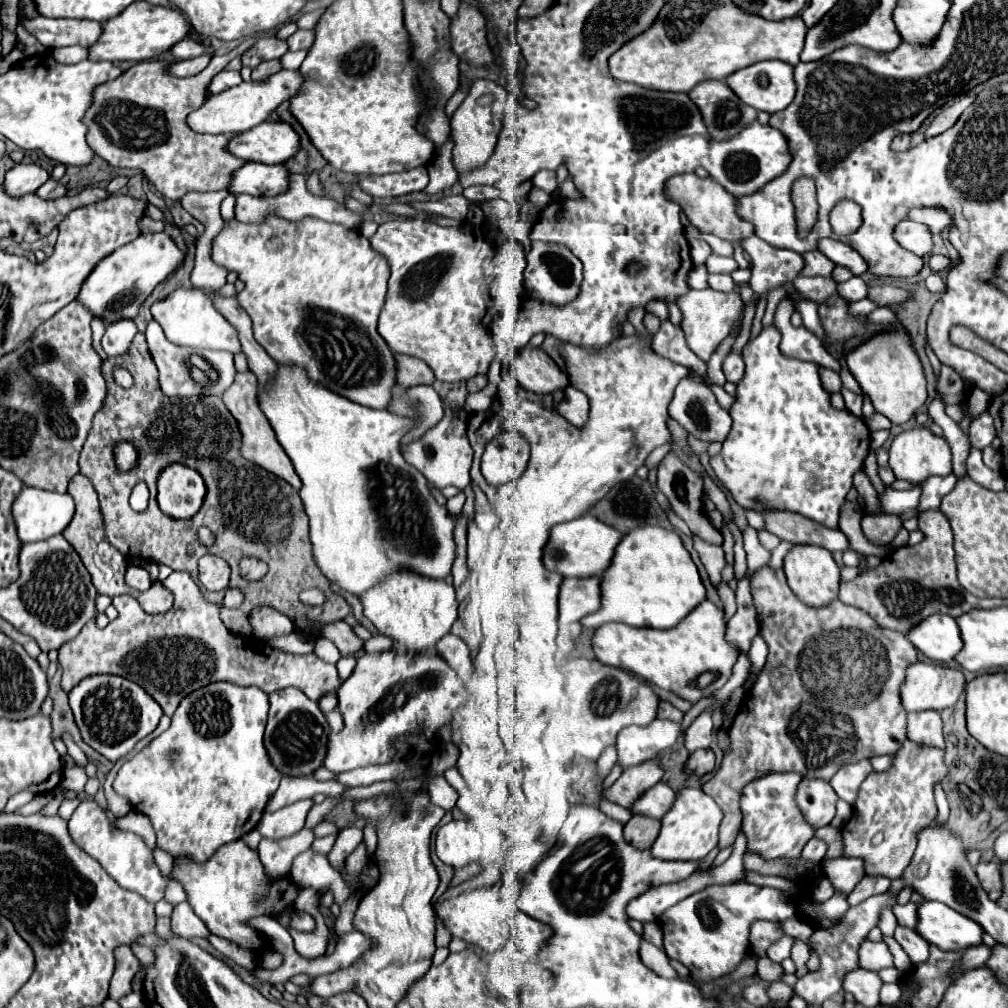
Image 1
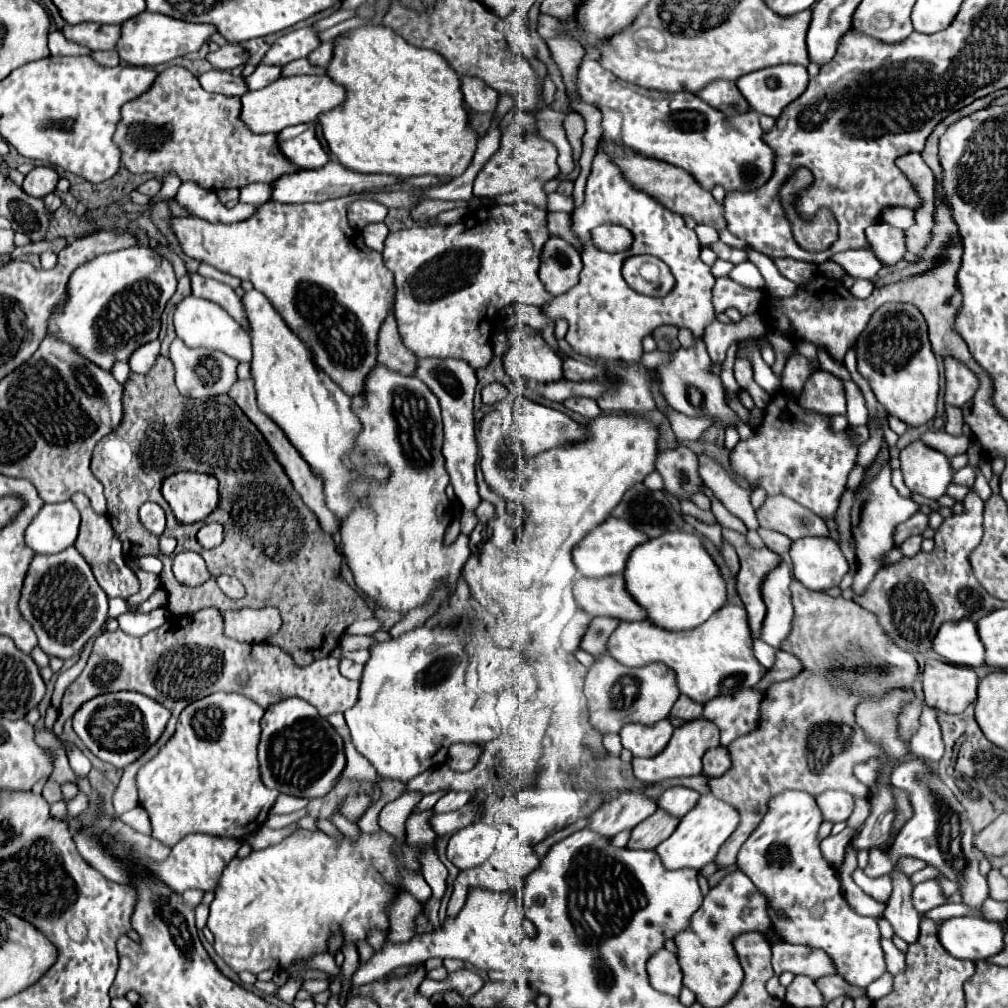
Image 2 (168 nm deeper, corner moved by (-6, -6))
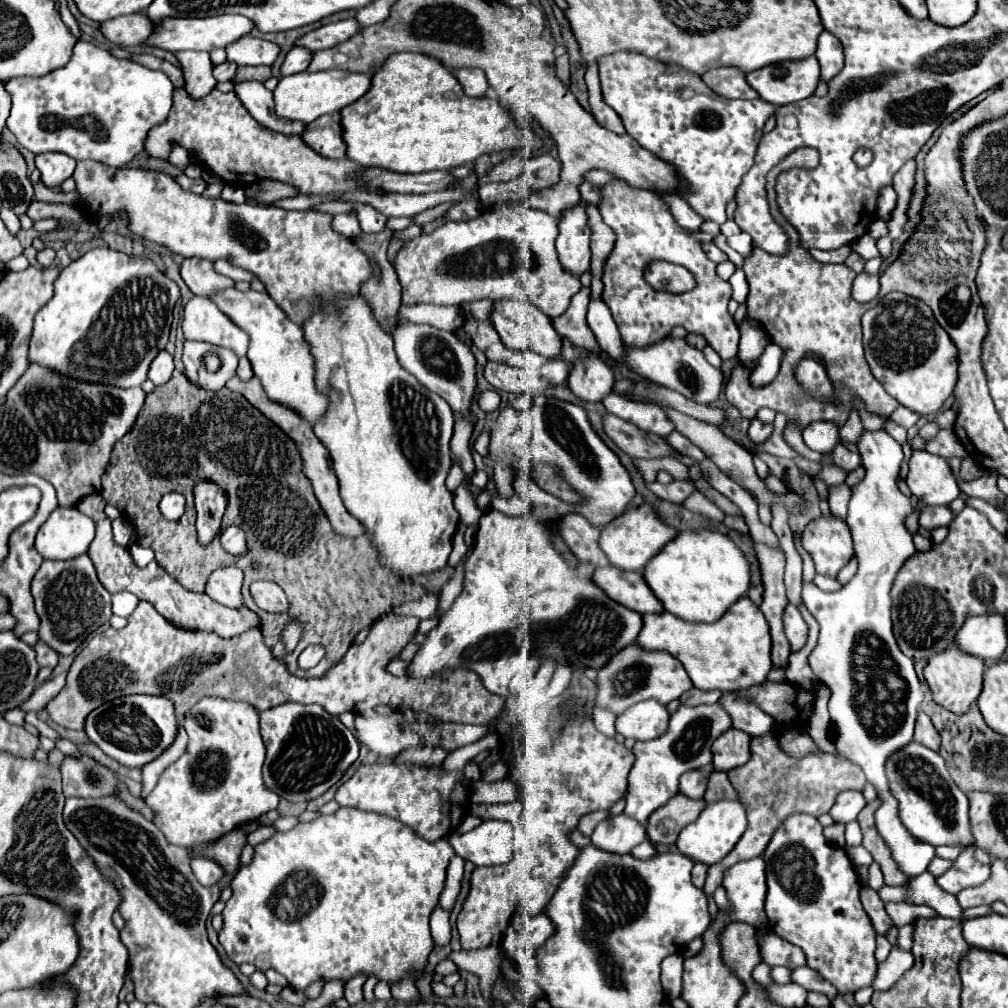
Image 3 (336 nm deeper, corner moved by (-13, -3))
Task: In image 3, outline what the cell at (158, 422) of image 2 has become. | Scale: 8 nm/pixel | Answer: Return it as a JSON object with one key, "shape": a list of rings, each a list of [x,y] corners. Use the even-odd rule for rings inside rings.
{"shape":[[[179,370],[173,372],[171,380],[167,384],[155,386],[153,392],[147,394],[145,406],[139,412],[135,426],[129,434],[125,434],[113,448],[109,466],[103,474],[103,490],[101,496],[107,500],[107,504],[113,504],[123,512],[123,516],[135,526],[137,530],[137,544],[149,546],[155,552],[155,560],[169,576],[173,576],[183,588],[191,592],[203,592],[207,578],[217,568],[225,566],[237,566],[245,570],[245,582],[243,582],[243,600],[245,606],[259,614],[261,618],[261,630],[264,642],[271,652],[279,658],[283,654],[283,642],[281,632],[287,626],[289,620],[301,620],[303,624],[303,636],[297,648],[287,656],[287,668],[291,674],[313,678],[321,676],[327,668],[337,664],[341,656],[351,646],[355,634],[381,618],[387,610],[391,610],[393,604],[401,604],[403,598],[403,586],[397,576],[385,576],[381,568],[377,568],[377,560],[373,560],[373,548],[369,548],[369,540],[363,536],[347,538],[333,532],[325,512],[321,510],[317,498],[313,496],[309,480],[301,472],[301,456],[297,452],[297,446],[293,440],[287,444],[287,436],[275,426],[271,420],[267,420],[257,408],[253,408],[241,394],[221,388],[219,392],[209,392],[195,388],[185,374]],[[199,480],[215,480],[227,490],[229,506],[225,510],[223,522],[225,526],[239,526],[245,532],[247,538],[247,554],[233,556],[227,554],[221,544],[201,544],[197,540],[195,530],[195,508],[193,508],[193,484]],[[165,492],[181,492],[187,498],[185,514],[177,522],[169,522],[161,516],[157,504]],[[251,562],[261,562],[261,570],[251,570]],[[253,580],[271,580],[279,584],[289,600],[289,612],[283,614],[271,614],[255,606],[249,586]],[[319,644],[327,650],[323,660],[311,668],[303,670],[297,666],[299,654],[309,646]]]}

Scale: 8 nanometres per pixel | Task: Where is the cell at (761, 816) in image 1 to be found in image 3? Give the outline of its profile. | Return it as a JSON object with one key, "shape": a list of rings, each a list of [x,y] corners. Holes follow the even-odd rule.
{"shape":[[[795,812],[793,816],[785,818],[781,828],[777,828],[761,858],[765,860],[765,874],[767,874],[765,912],[769,916],[771,928],[783,940],[799,946],[807,954],[809,968],[815,968],[841,994],[853,994],[865,986],[871,986],[879,968],[875,960],[877,932],[871,924],[871,918],[867,916],[867,912],[859,902],[861,884],[853,862],[847,858],[847,852],[837,846],[833,848],[833,844],[825,840],[823,826],[815,816],[805,812]]]}

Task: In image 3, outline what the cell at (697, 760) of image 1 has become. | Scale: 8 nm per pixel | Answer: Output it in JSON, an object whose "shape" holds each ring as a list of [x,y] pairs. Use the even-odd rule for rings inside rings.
{"shape":[[[735,728],[723,732],[713,742],[713,768],[729,772],[737,766],[743,766],[749,760],[749,736],[737,732]]]}

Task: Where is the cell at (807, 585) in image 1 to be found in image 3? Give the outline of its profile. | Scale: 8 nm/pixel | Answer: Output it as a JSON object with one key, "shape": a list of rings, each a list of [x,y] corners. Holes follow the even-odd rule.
{"shape":[[[819,516],[811,520],[801,536],[803,548],[815,564],[815,572],[837,578],[839,570],[853,556],[849,526],[835,516]]]}

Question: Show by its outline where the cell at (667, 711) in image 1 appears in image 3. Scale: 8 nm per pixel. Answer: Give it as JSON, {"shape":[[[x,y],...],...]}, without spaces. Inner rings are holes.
{"shape":[[[691,688],[687,694],[681,696],[681,704],[685,706],[699,706],[699,704],[715,704],[719,702],[721,692],[701,692],[699,688]]]}

